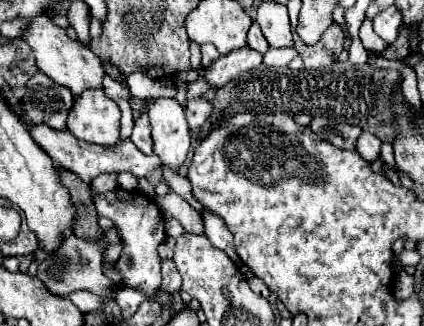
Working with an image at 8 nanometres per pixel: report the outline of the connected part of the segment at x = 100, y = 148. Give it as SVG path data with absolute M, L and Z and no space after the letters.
M30 123L28 131L30 131L32 139L52 157L54 163L58 163L64 169L74 171L82 181L94 181L102 173L120 173L120 171L128 171L136 177L144 177L144 175L150 175L152 171L162 169L160 159L156 155L140 153L130 139L126 139L118 145L92 145L92 143L82 143L80 139L74 139L74 135L68 131L52 129L46 123L38 123L38 125Z

